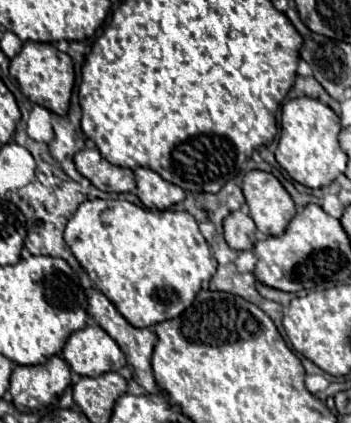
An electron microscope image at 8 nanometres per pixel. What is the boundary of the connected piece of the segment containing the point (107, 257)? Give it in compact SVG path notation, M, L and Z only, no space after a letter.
M119 199L81 203L65 227L65 243L97 289L135 327L149 327L181 315L217 269L191 213L147 211Z

